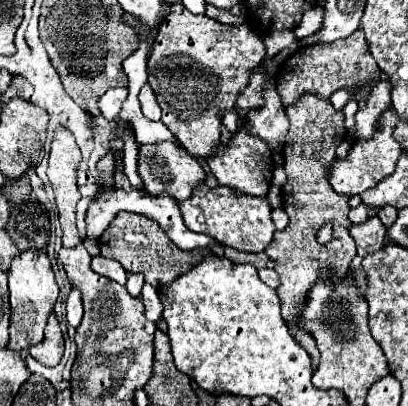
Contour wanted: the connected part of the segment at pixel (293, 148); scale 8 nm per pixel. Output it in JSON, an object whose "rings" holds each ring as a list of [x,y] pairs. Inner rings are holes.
{"rings":[[[305,95],[301,97],[301,101],[287,107],[285,111],[291,127],[283,145],[283,169],[287,173],[287,183],[281,187],[281,199],[283,209],[289,217],[289,225],[283,233],[275,233],[267,255],[275,263],[275,271],[281,279],[277,293],[281,297],[283,319],[295,343],[309,353],[315,371],[319,367],[319,349],[315,345],[313,335],[297,323],[297,315],[301,315],[301,311],[305,309],[307,295],[317,283],[321,269],[329,269],[331,277],[335,281],[341,281],[343,277],[347,277],[349,265],[357,255],[355,241],[349,233],[353,225],[347,217],[351,209],[349,195],[335,193],[329,183],[329,169],[335,163],[335,149],[347,139],[347,129],[345,115],[341,111],[335,111],[331,101],[327,99]],[[325,223],[333,225],[333,239],[327,245],[319,245],[315,235]]]}

